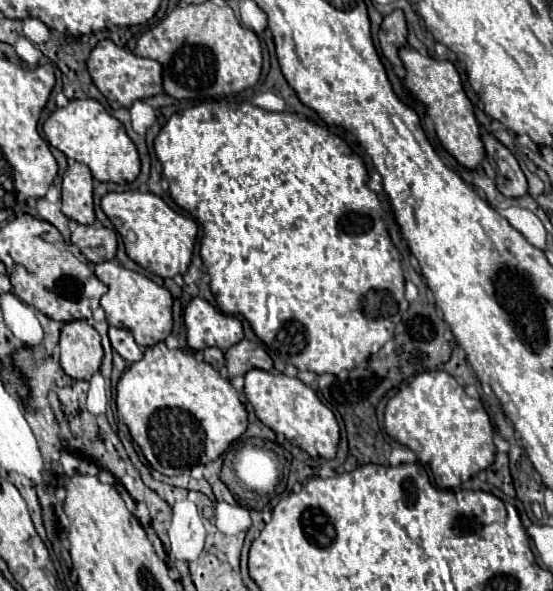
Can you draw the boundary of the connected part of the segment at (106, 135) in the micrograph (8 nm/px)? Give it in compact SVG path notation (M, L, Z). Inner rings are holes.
M72 99L66 107L56 109L42 125L46 141L66 157L84 163L98 181L132 183L140 173L136 145L126 135L124 125L114 119L96 99Z

